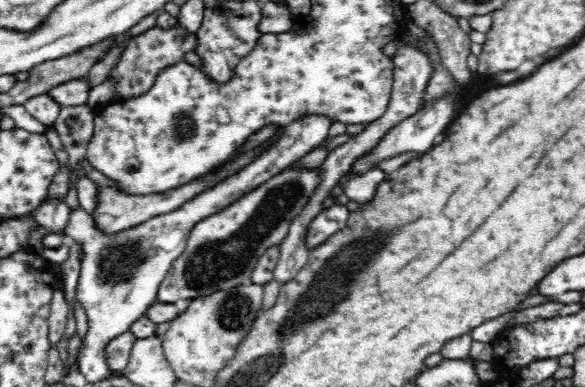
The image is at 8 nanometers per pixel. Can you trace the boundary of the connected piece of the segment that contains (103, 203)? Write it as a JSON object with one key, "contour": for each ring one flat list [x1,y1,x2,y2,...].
{"contour":[[283,127,278,130,262,147,243,155,240,159,235,159,232,163,229,163,224,169,221,169,219,174,213,174,213,176,199,176,195,178,193,182,181,186,181,188,175,188,168,190,166,193,161,194,148,194,148,195,125,195,121,191,114,189,113,187,99,186,97,185,96,192,96,206,93,209,92,217,95,221,95,229,99,229,103,235,114,235,124,230,132,229,134,226,140,225,142,222,149,220,150,218,167,214,172,210,177,210,180,206,183,206,186,202,189,202,194,196,197,196,204,190,211,189,219,182,226,180,229,176,236,174,238,170,241,170,245,164,249,164,259,152,263,152,273,140,277,140,277,136,283,134]]}

